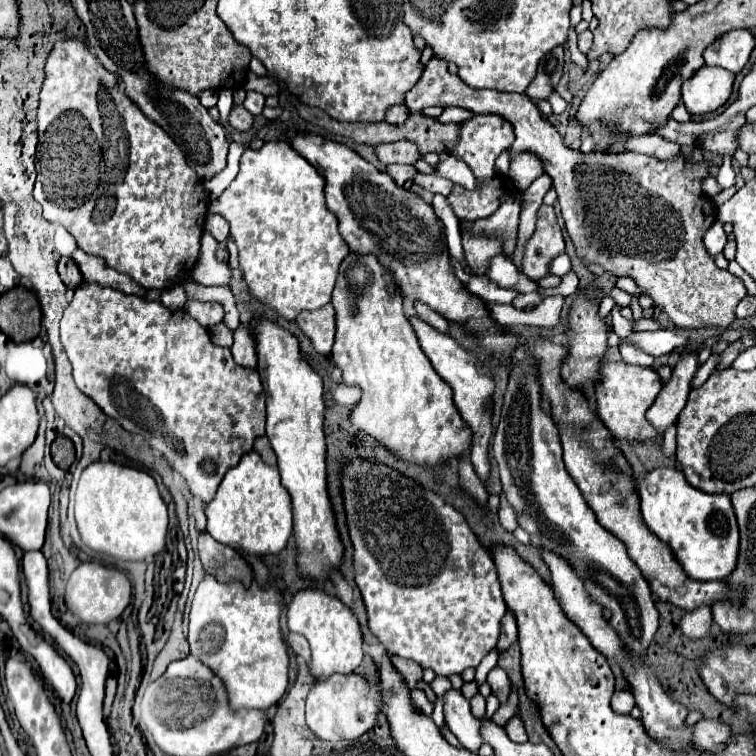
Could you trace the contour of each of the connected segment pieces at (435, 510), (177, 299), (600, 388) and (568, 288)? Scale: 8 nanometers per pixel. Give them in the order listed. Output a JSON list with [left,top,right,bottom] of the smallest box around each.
[[343,461,507,677],[161,285,187,310],[595,361,661,441],[539,270,579,297]]

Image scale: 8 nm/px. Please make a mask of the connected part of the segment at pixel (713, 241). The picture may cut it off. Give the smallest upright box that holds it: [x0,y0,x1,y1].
[703,221,727,257]

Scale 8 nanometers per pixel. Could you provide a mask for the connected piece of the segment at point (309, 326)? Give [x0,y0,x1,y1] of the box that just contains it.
[295,303,335,355]

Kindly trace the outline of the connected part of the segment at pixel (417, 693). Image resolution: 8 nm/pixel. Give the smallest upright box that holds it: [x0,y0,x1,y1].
[411,689,433,715]

